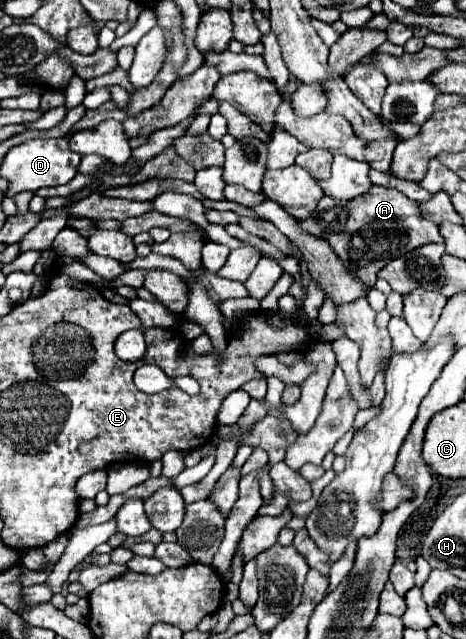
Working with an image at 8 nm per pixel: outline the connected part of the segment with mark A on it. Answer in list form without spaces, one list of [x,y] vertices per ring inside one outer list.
[[[371,186],[371,190],[349,202],[337,202],[327,194],[319,200],[315,212],[321,220],[329,222],[325,240],[333,246],[341,262],[353,270],[367,286],[373,286],[377,272],[385,268],[393,258],[407,254],[427,242],[443,242],[437,224],[425,220],[417,208],[417,202],[409,200],[405,194],[385,186]]]

